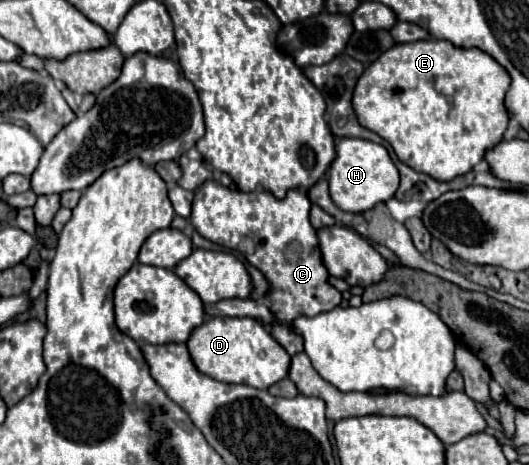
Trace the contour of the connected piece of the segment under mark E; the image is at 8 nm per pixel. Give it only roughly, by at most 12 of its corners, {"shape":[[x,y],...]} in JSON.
{"shape":[[397,43],[361,125],[451,181],[503,141],[509,73],[477,47]]}

